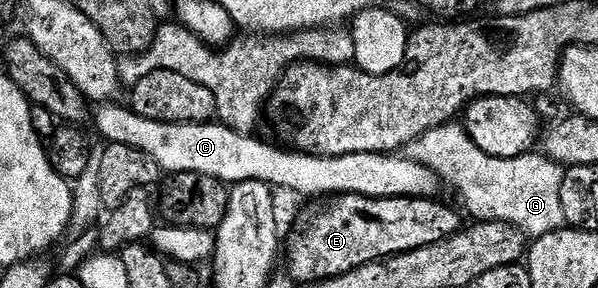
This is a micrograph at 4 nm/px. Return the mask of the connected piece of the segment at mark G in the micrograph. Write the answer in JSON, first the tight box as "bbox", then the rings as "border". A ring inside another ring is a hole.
{"bbox":[407,123,566,239],"border":[[[450,123],[437,125],[431,131],[427,131],[420,139],[408,146],[407,153],[414,161],[426,165],[433,171],[441,183],[457,189],[462,203],[465,204],[464,212],[466,214],[469,212],[474,222],[502,221],[520,229],[522,233],[533,239],[553,233],[566,224],[561,202],[561,188],[566,170],[540,152],[530,151],[515,159],[492,157],[479,151],[479,147],[475,147],[464,124]]]}

